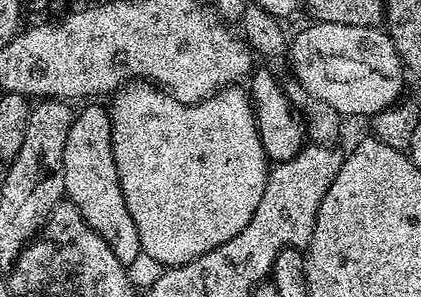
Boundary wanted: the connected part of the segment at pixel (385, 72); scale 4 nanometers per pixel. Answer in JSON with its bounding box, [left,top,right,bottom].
[288,22,403,116]

